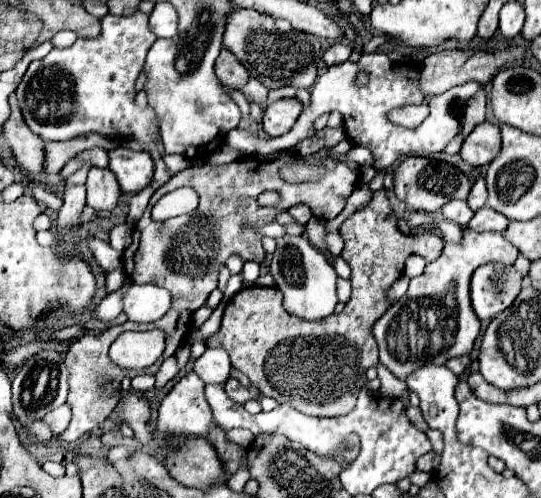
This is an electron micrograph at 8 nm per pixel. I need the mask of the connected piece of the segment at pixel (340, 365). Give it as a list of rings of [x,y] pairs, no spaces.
[[[380,189],[372,199],[352,213],[342,225],[340,235],[344,239],[342,259],[351,269],[351,298],[340,315],[330,315],[318,321],[306,321],[296,315],[290,315],[282,305],[282,293],[276,287],[246,287],[236,293],[222,317],[220,329],[206,339],[208,347],[222,347],[228,351],[232,367],[244,373],[252,385],[266,397],[276,399],[278,403],[288,403],[298,411],[314,417],[336,417],[348,413],[356,405],[360,389],[366,385],[366,371],[378,365],[378,347],[372,337],[372,325],[386,313],[390,307],[388,289],[402,277],[404,261],[410,255],[422,255],[426,261],[436,261],[444,249],[444,239],[432,231],[420,229],[420,235],[404,235],[396,227],[396,217],[390,209],[386,191]]]

